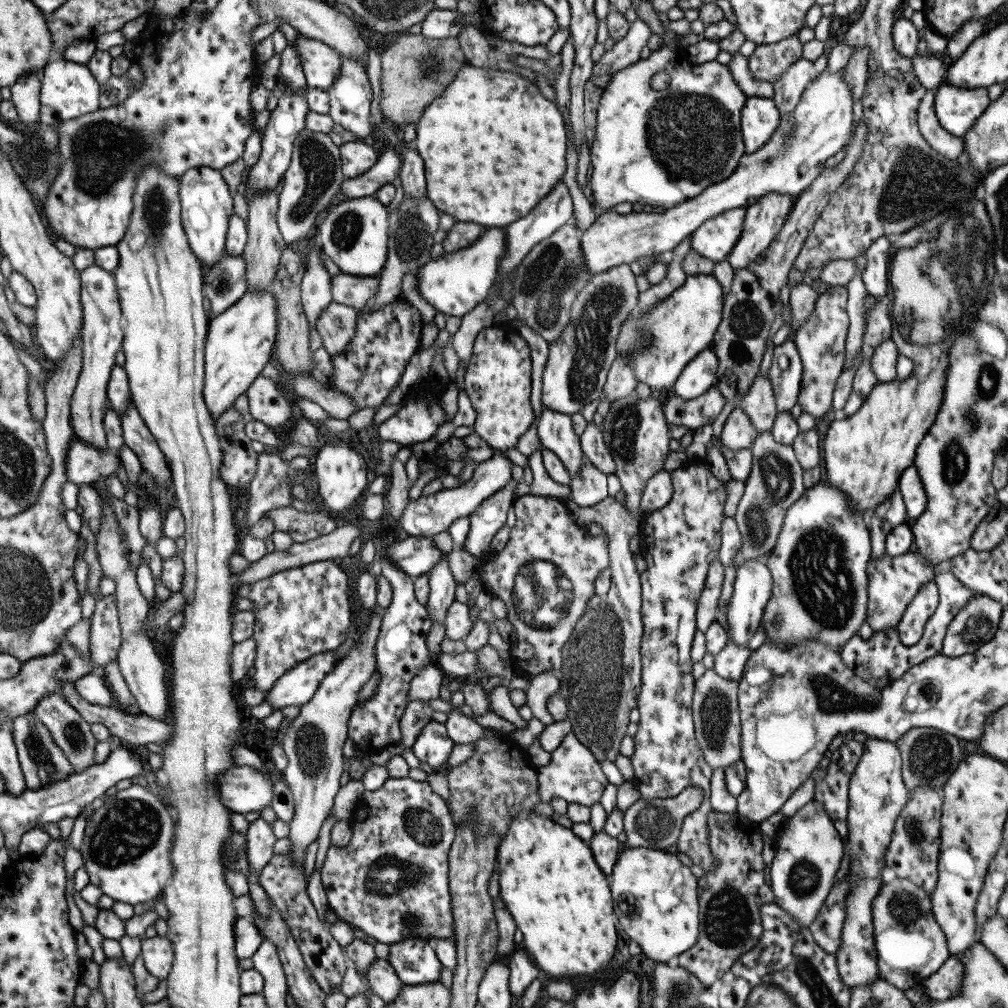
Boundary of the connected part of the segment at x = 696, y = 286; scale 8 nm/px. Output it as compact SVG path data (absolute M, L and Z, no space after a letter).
M712 274L687 275L679 288L646 312L638 312L636 307L631 311L617 335L617 355L633 355L638 382L659 391L671 387L687 362L711 347L721 320L721 296L721 286Z

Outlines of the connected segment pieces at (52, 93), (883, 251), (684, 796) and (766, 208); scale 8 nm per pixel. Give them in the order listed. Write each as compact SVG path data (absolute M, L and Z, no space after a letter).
M51 58L41 71L38 122L41 126L56 125L95 112L98 109L99 88L100 85L84 65L62 58Z
M881 236L872 240L864 250L866 262L861 278L868 295L883 296L887 292L888 268L892 257L889 244L892 240L892 237Z
M685 787L671 798L637 799L623 813L622 827L625 832L623 847L659 849L665 851L675 844L680 834L683 817L693 812L702 801L702 790L697 787Z
M770 192L758 197L754 204L746 206L741 234L725 258L733 270L743 268L752 260L759 258L787 219L792 209L792 204L793 196L785 193Z

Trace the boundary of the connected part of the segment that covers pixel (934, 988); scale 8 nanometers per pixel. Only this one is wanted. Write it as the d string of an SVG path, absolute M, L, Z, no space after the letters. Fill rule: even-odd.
M950 957L939 969L923 980L922 986L928 1000L942 1001L960 989L963 967Z

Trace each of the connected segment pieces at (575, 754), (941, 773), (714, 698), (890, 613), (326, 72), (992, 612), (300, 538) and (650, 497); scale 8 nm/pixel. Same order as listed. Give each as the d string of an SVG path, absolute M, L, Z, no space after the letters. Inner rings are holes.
M571 731L563 737L561 744L549 753L549 762L544 766L536 767L539 800L549 803L553 796L557 796L565 802L574 802L583 806L591 806L596 803L608 782L601 773L599 762L593 753L579 742Z
M910 728L904 732L895 742L898 748L902 763L901 778L904 787L908 792L916 786L933 788L939 792L945 784L947 777L957 768L961 761L961 748L959 747L958 737L949 733L937 730L937 728Z
M713 669L694 680L691 700L694 739L705 762L712 768L725 768L740 759L740 718L737 702L738 681L721 678Z
M913 550L898 556L869 556L866 573L868 597L864 621L867 622L873 631L895 628L903 611L906 609L906 604L909 604L919 587L925 584L926 581L931 581L934 575L933 565L925 563L921 559L921 555Z
M297 35L290 44L296 48L306 89L326 91L341 70L341 55L320 40Z
M981 593L971 595L949 621L940 654L953 658L975 652L992 639L1001 611L995 599Z
M282 506L263 512L273 524L274 530L290 535L294 543L302 543L327 534L335 528L335 522L319 513L299 512L293 507Z
M664 469L657 471L647 480L644 487L638 506L640 516L665 506L671 499L672 493L670 474Z

